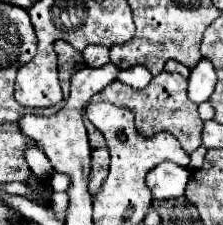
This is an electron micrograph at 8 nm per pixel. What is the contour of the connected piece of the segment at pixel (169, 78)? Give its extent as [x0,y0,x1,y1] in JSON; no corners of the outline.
[93,73,203,155]

